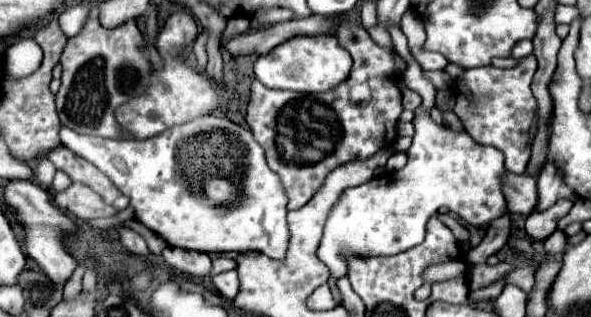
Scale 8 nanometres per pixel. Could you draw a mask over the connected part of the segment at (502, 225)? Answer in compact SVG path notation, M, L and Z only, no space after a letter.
M505 211L501 217L493 219L489 225L487 225L487 231L485 231L485 237L483 241L479 243L479 247L471 249L467 253L467 259L471 263L485 263L485 259L493 253L497 253L509 239L511 235L511 213Z

